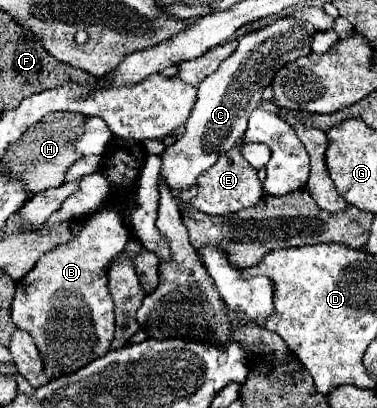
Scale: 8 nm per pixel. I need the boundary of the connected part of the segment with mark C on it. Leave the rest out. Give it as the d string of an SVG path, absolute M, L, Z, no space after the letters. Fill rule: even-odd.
M293 16L271 20L267 26L241 36L235 52L221 62L217 72L199 84L197 102L187 120L185 132L161 154L161 178L169 186L179 208L187 208L187 204L181 202L181 192L193 188L197 176L211 168L221 154L229 152L229 148L241 140L247 120L261 104L261 94L273 82L275 72L283 68L283 64L289 64L311 52L313 34L313 24L307 24L305 20Z

